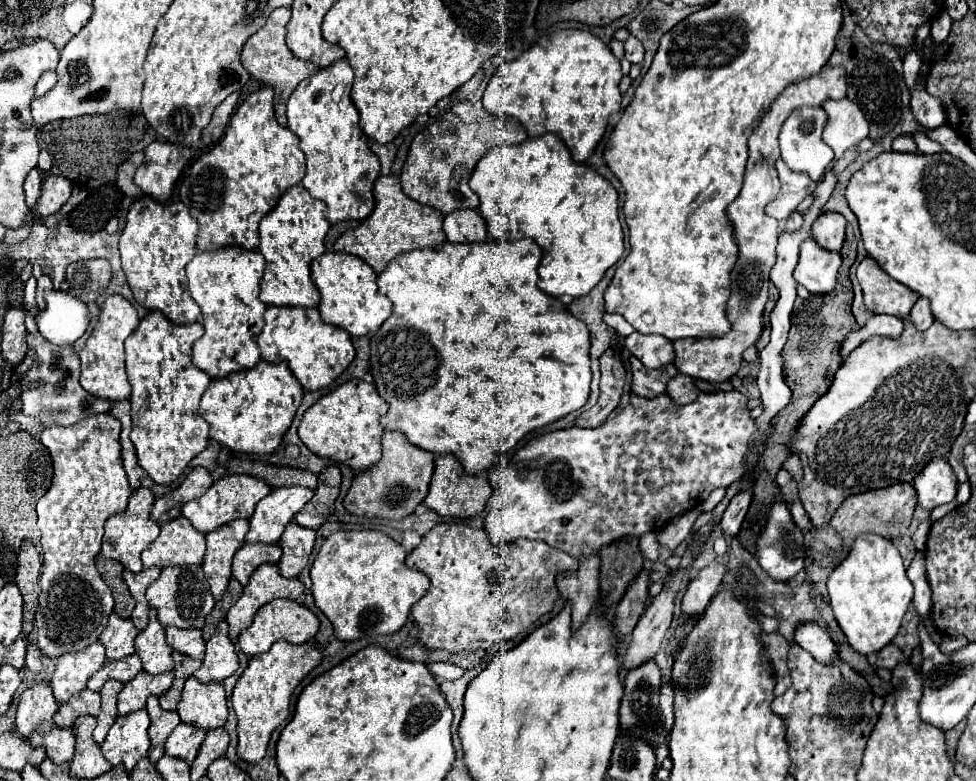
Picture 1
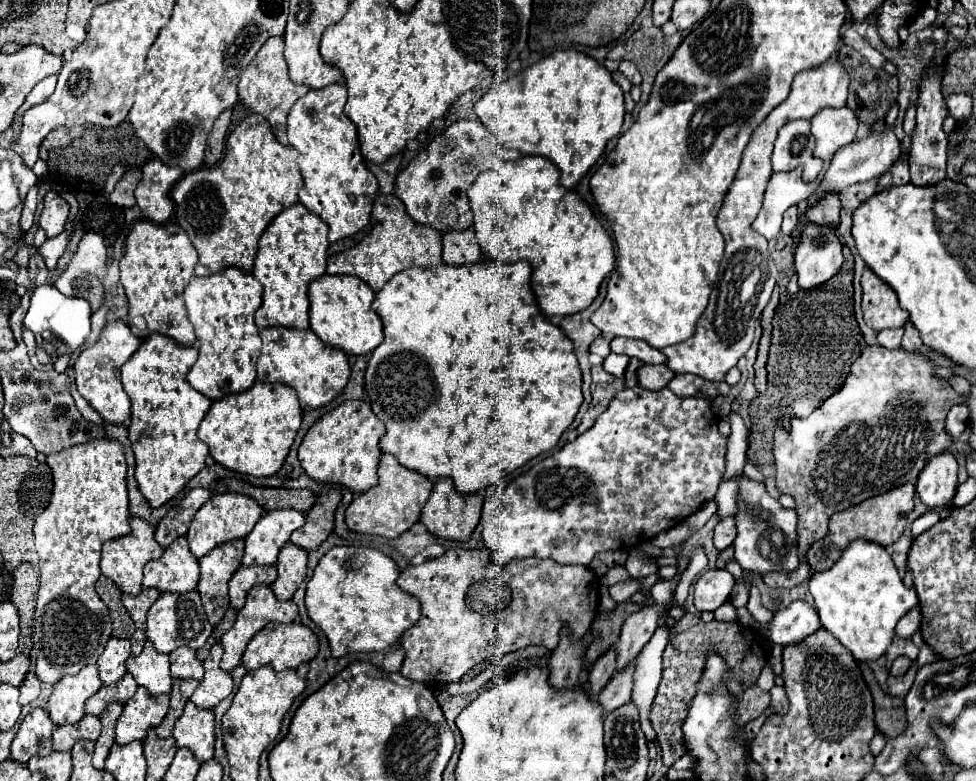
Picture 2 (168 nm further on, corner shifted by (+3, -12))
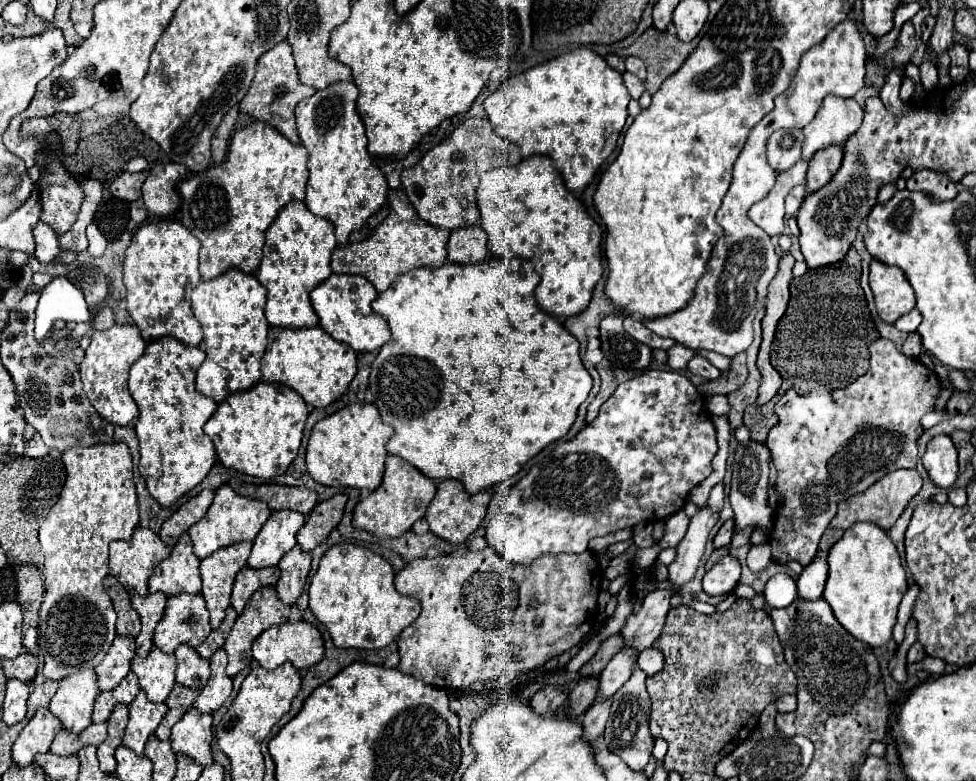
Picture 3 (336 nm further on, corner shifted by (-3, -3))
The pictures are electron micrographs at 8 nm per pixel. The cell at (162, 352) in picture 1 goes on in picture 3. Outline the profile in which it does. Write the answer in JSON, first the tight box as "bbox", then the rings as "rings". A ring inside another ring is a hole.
{"bbox":[128,336,216,506],"rings":[[[166,336],[148,342],[140,360],[130,368],[128,388],[140,408],[134,426],[140,440],[140,474],[146,480],[150,496],[164,506],[172,506],[180,496],[200,484],[216,462],[214,442],[202,430],[214,414],[216,402],[200,394],[194,386],[196,370],[204,358],[202,348],[186,346]]]}

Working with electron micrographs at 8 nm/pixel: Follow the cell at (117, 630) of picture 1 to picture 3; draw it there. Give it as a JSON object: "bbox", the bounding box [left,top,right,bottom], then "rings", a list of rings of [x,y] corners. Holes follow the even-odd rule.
{"bbox":[96,636,134,690],"rings":[[[116,636],[108,654],[96,668],[100,690],[114,690],[122,678],[130,672],[130,662],[134,658],[134,638]]]}

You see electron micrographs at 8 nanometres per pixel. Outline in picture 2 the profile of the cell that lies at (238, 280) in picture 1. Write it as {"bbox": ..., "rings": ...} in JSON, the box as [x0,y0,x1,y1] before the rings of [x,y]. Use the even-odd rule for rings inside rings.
{"bbox":[184,267,262,401],"rings":[[[228,267],[210,277],[192,277],[184,289],[188,319],[200,341],[200,355],[188,373],[188,383],[212,401],[246,391],[256,381],[260,335],[254,313],[262,305],[262,285],[254,275]]]}

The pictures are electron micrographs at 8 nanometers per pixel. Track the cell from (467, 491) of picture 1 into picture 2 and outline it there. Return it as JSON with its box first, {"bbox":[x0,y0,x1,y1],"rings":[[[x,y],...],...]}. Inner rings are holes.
{"bbox":[420,479,482,541],"rings":[[[436,479],[434,481],[434,489],[430,493],[430,499],[428,503],[424,505],[422,509],[422,517],[420,521],[428,527],[428,531],[440,539],[450,539],[450,541],[468,541],[474,527],[478,525],[480,521],[480,511],[482,511],[482,495],[464,495],[464,493],[458,493],[454,489],[454,483],[452,479]]]}

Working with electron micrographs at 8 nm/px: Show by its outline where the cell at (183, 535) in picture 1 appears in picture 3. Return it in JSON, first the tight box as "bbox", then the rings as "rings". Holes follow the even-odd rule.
{"bbox":[148,532,200,596],"rings":[[[188,532],[178,538],[178,544],[172,548],[170,556],[154,568],[148,586],[150,592],[160,590],[166,596],[180,592],[200,592],[200,558],[192,552],[192,540]]]}

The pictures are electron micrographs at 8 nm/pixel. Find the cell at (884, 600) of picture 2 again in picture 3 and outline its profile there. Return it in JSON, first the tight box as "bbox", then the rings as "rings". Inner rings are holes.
{"bbox":[824,522,908,648],"rings":[[[870,522],[850,526],[842,540],[830,548],[828,566],[830,570],[824,598],[832,606],[836,620],[846,628],[846,632],[872,648],[888,644],[896,624],[900,600],[908,590],[902,560],[888,534]]]}

